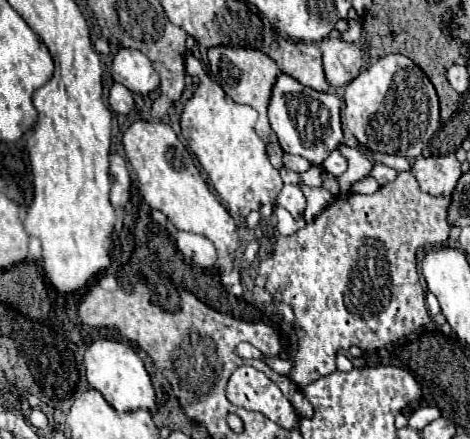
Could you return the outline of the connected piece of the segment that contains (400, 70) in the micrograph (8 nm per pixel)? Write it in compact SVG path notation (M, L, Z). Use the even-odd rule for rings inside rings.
M403 54L379 58L347 84L343 122L357 142L369 150L383 154L399 154L405 158L421 156L427 142L439 130L439 98L423 74L423 70Z

